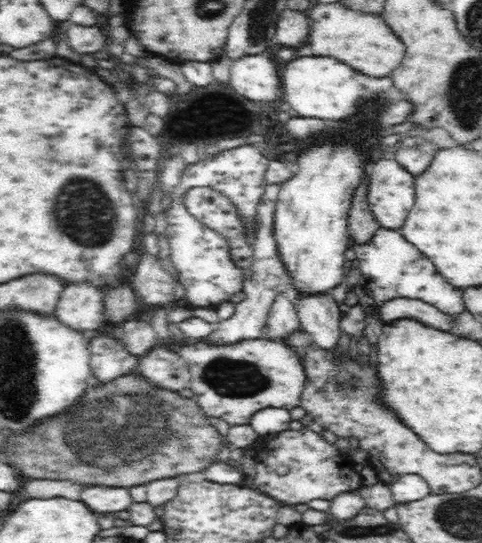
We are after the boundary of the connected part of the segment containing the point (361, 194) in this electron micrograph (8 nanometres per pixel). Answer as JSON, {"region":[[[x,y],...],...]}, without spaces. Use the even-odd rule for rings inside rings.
{"region":[[[360,185],[353,192],[354,197],[348,216],[348,235],[351,244],[368,243],[376,231],[381,228],[368,206],[367,191],[368,185]]]}

